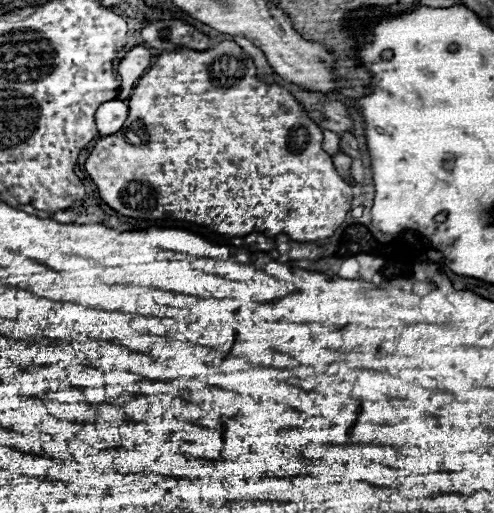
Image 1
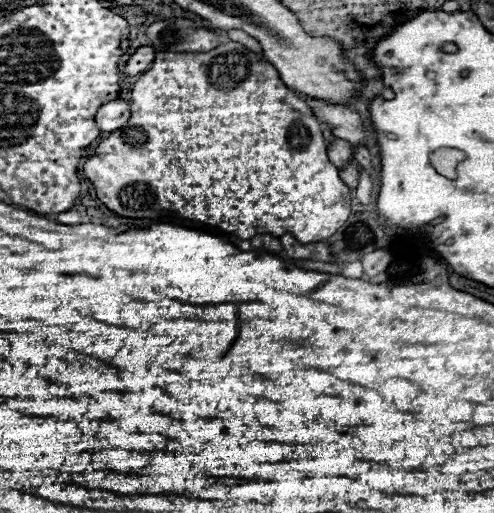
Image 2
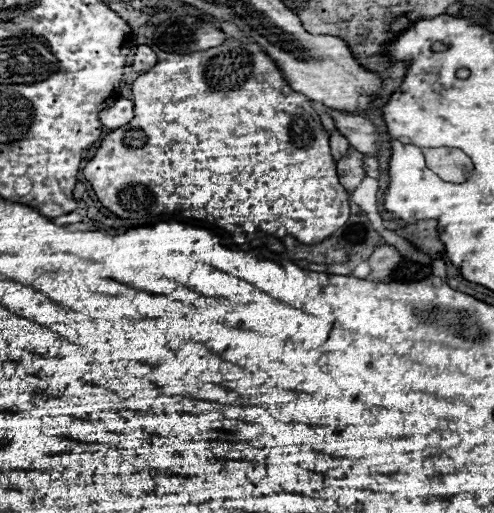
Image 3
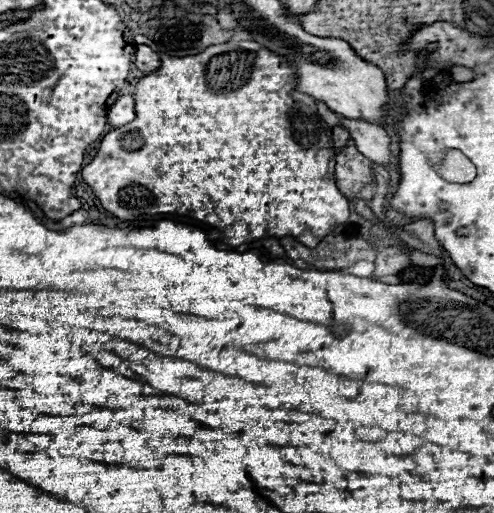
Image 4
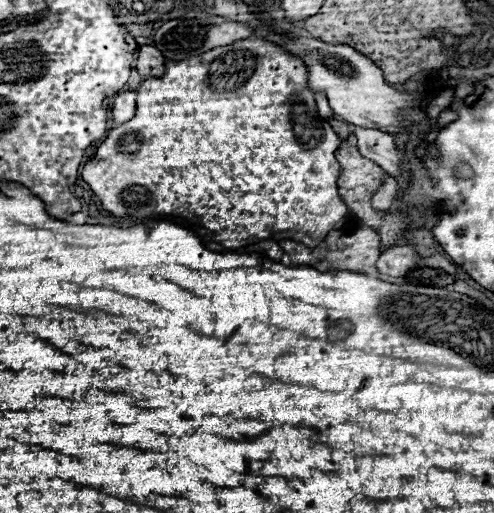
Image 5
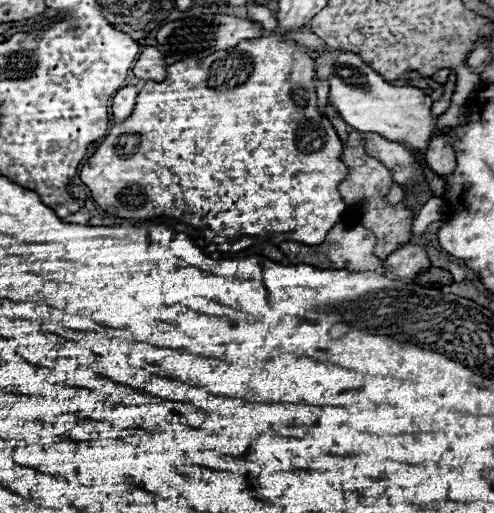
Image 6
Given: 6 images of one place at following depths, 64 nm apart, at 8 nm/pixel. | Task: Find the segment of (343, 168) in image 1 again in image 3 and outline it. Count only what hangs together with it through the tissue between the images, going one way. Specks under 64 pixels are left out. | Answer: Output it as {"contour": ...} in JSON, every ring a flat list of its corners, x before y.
{"contour":[[334,130,332,136,330,136,330,148,332,148,334,160,340,160,340,156,346,154,346,150,350,148,350,144,348,144,348,140,338,130]]}

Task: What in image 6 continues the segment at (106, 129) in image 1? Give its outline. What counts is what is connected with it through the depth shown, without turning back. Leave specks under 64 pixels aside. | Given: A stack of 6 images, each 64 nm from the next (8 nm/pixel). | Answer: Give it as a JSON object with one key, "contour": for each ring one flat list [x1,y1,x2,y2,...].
{"contour":[[140,84,124,86,124,88,120,88,116,92,116,96,112,100,112,114,114,114,116,120,124,120,124,118,128,118,132,114,138,92,140,92]]}

